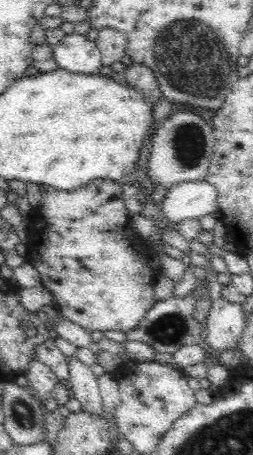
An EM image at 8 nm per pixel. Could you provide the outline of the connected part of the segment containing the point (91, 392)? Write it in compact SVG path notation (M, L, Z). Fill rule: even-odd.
M66 356L66 363L69 369L67 388L71 395L80 401L84 411L99 415L102 400L92 367L84 365L77 357Z

